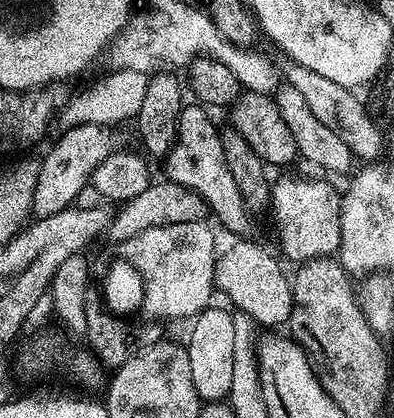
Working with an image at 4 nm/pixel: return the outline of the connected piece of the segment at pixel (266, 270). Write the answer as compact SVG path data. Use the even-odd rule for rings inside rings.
M246 238L239 239L242 240L234 245L232 245L223 255L222 253L215 259L214 262L214 284L219 293L224 292L228 295L229 300L234 304L234 308L237 311L244 312L251 320L254 321L257 325L264 326L276 326L278 324L285 325L290 318L291 310L294 305L294 295L293 295L293 287L291 281L288 276L282 272L282 268L279 262L264 248L254 242L246 241Z

